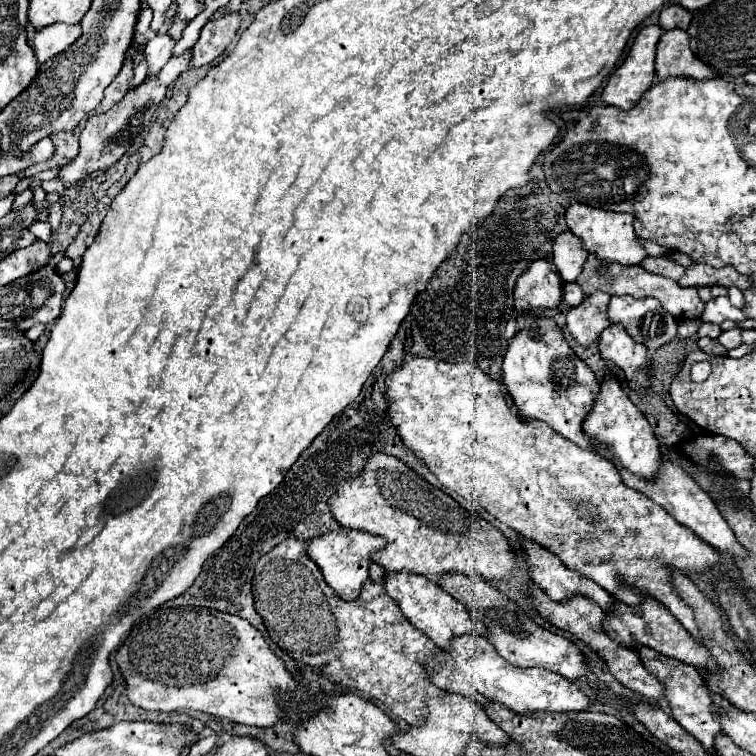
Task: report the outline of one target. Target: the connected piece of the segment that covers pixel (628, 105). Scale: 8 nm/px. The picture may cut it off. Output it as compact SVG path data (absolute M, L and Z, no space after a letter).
M645 26L645 28L639 30L625 62L609 76L609 80L603 88L601 100L605 104L617 106L617 108L623 108L623 110L631 110L641 100L641 96L647 92L647 88L651 88L655 84L655 76L657 76L655 74L655 44L657 44L661 34L663 34L661 26Z

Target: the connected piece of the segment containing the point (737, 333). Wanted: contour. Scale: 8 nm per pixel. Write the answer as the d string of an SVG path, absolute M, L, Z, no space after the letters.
M733 328L733 330L727 330L727 332L721 332L719 334L719 342L731 350L731 348L737 348L741 344L741 330L739 328Z

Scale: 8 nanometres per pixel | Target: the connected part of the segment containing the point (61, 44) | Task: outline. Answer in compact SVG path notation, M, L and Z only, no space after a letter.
M55 22L53 26L37 30L35 38L33 38L35 58L43 64L51 56L55 56L55 54L63 52L67 46L71 46L79 36L81 36L81 26L79 24L69 26L69 24Z

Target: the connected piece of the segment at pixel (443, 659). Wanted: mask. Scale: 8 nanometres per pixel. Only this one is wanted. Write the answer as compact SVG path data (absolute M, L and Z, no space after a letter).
M479 634L455 638L451 648L427 662L427 670L431 672L431 682L447 692L457 692L471 699L476 693L483 694L491 702L499 702L521 716L535 712L583 712L591 704L591 698L571 680L543 668L517 668L501 658L497 650Z

